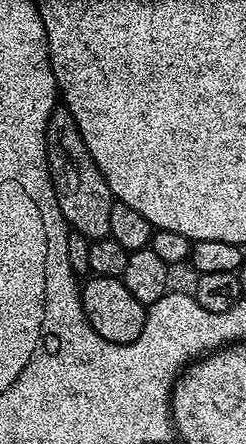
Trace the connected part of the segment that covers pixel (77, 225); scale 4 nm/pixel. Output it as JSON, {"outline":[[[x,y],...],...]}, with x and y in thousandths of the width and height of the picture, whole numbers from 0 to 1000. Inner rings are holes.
{"outline":[[[264,236],[224,239],[187,261],[187,360],[228,453],[244,462],[244,480],[268,491],[272,514],[370,543],[435,536],[447,525],[439,498],[472,450],[390,363],[374,363],[374,345],[358,345],[358,327],[341,327],[325,291],[309,291],[309,264],[276,255]]]}

